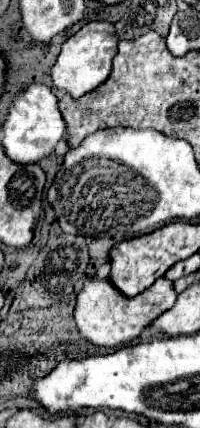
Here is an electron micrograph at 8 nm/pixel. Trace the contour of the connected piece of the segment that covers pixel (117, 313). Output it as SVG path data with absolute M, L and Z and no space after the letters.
M90 276L84 282L82 292L76 296L76 308L74 308L74 320L80 330L80 334L92 342L94 346L124 346L140 336L140 332L162 312L174 306L176 302L176 290L172 280L166 276L158 278L146 292L140 292L138 296L124 296L116 290L116 286L110 282L110 278L96 278Z

